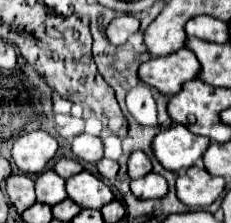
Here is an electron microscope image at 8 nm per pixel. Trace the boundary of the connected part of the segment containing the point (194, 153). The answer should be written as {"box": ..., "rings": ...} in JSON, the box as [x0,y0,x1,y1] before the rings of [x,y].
{"box":[153,125,211,171],"rings":[[[173,125],[153,139],[153,153],[165,169],[185,171],[203,157],[209,145],[211,139],[191,133],[185,125]]]}

